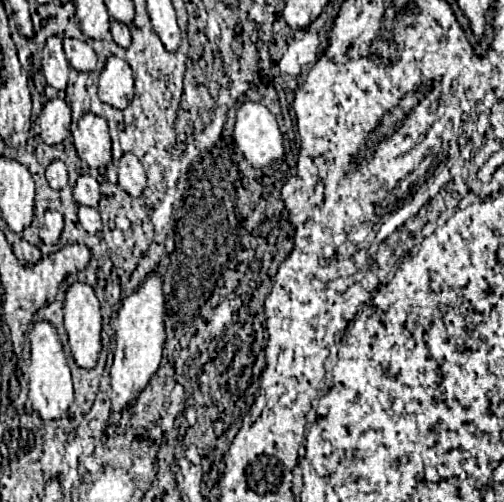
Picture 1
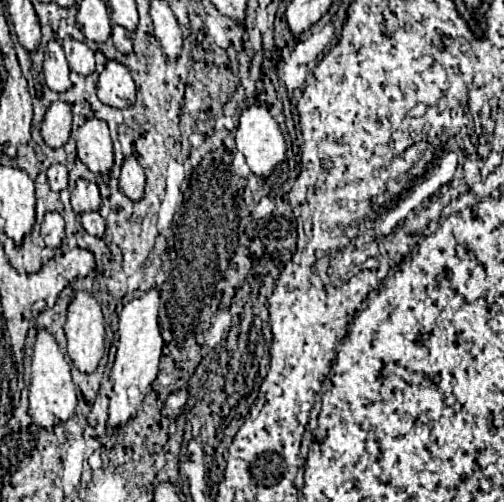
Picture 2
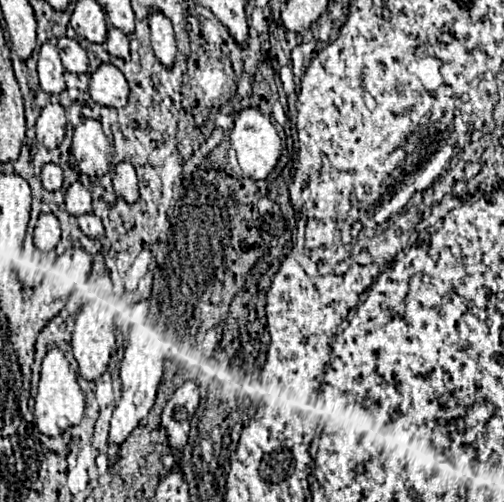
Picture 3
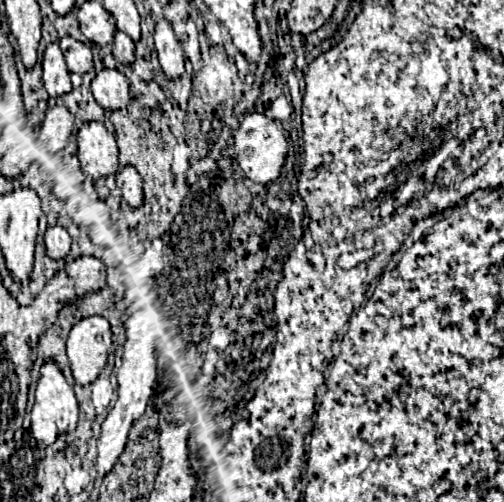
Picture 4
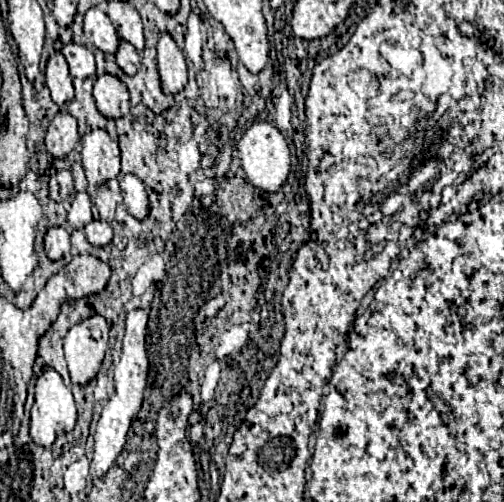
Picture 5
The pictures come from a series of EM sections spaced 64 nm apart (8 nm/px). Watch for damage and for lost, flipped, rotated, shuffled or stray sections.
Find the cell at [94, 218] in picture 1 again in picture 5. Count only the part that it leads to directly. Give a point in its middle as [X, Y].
[98, 232]

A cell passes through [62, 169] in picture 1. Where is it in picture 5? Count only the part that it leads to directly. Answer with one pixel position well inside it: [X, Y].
[62, 185]

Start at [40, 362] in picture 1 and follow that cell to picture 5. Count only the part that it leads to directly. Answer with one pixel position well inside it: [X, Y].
[54, 412]

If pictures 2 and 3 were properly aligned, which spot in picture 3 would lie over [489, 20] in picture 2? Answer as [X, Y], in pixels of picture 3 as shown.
[483, 18]

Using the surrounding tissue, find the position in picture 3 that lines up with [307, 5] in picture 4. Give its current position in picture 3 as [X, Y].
[303, 7]

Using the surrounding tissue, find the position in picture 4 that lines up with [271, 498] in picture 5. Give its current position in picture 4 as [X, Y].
[269, 494]

